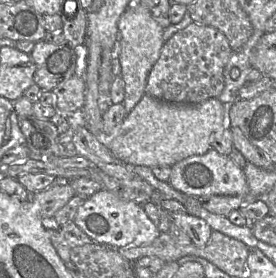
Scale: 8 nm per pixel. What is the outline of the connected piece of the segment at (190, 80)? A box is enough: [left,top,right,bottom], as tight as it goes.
[146,22,232,104]

